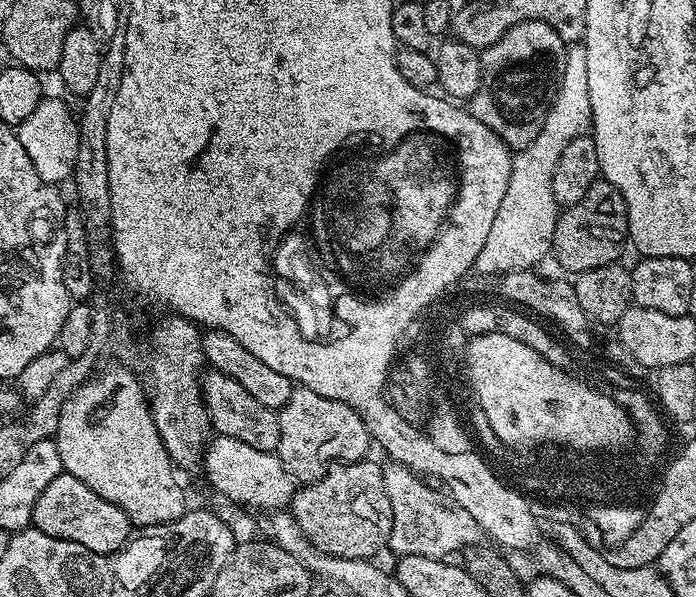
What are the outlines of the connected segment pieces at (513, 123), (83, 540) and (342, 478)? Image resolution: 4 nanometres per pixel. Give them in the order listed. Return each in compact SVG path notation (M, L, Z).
M523 20L510 26L510 30L506 30L498 42L480 52L480 85L470 101L470 114L478 118L482 126L490 126L490 130L494 130L494 134L498 134L498 138L502 138L509 149L519 150L530 146L544 125L544 115L552 102L567 53L566 41L558 34L558 30L546 26L546 22Z
M61 472L42 495L34 502L34 514L31 527L42 534L50 534L50 538L62 538L66 542L78 542L78 546L86 546L86 550L94 550L94 554L111 557L120 551L130 535L130 521L112 500L102 498L90 490L86 482L78 482L78 478L69 472Z
M372 458L334 464L313 484L297 487L290 511L308 541L334 558L373 559L390 538L392 511L390 498L386 498L384 469Z

